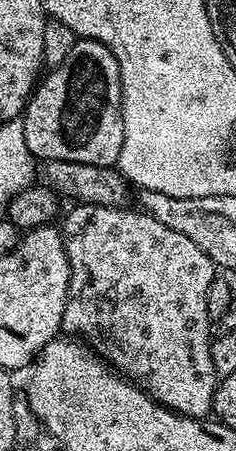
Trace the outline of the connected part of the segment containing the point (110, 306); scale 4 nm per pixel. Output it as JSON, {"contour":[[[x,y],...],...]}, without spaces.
{"contour":[[[76,204],[63,217],[62,235],[66,246],[66,258],[70,262],[70,286],[68,287],[68,301],[64,311],[63,331],[76,338],[83,338],[111,367],[123,374],[129,381],[135,382],[148,393],[152,399],[183,416],[195,420],[202,420],[212,416],[214,390],[218,383],[214,363],[211,361],[211,344],[214,332],[210,327],[208,311],[206,310],[206,290],[210,290],[210,282],[217,279],[218,272],[213,260],[198,248],[183,234],[162,225],[158,220],[143,210],[131,212],[131,207],[107,208],[93,204]]]}

